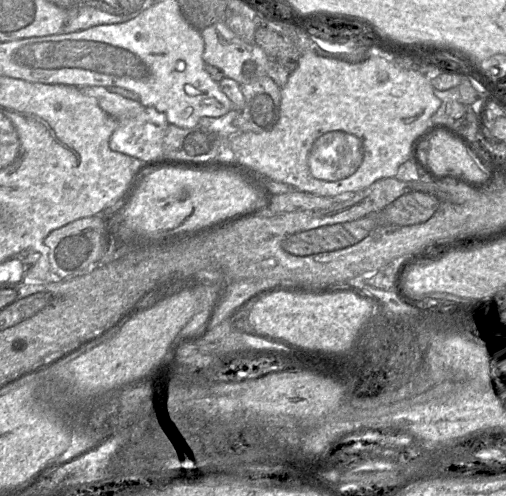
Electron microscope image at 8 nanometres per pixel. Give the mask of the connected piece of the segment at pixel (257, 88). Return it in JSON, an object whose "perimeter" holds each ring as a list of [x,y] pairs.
{"perimeter":[[[267,75],[240,86],[245,103],[234,125],[240,132],[273,129],[279,120],[281,88]]]}

